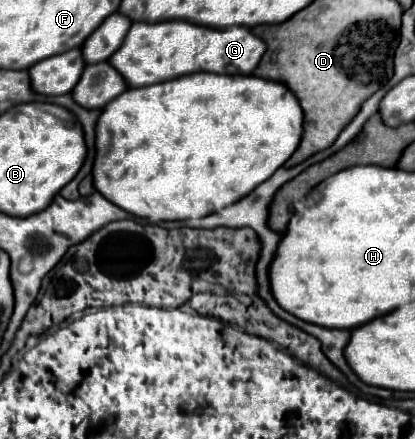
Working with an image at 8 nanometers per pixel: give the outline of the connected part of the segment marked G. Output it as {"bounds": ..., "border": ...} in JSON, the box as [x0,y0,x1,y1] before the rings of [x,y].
{"bounds":[108,20,266,88],"border":[[[184,20],[168,22],[134,22],[122,42],[122,46],[108,58],[110,66],[126,78],[130,88],[150,86],[176,76],[192,74],[196,70],[210,70],[216,74],[252,74],[258,66],[266,44],[256,38],[246,26],[234,28],[206,28]]]}

